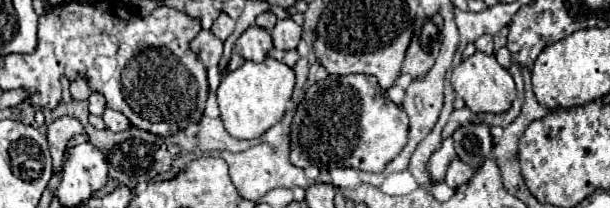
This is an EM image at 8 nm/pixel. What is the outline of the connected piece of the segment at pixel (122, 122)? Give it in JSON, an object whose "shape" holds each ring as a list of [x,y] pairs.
{"shape":[[[106,108],[106,112],[104,112],[102,118],[104,118],[108,130],[112,130],[112,132],[122,132],[122,130],[130,128],[130,120],[122,112],[118,112],[118,110]]]}

